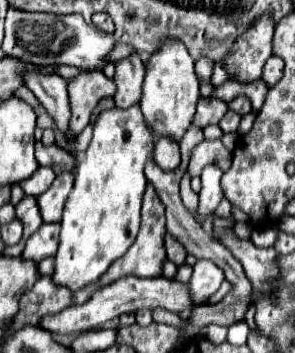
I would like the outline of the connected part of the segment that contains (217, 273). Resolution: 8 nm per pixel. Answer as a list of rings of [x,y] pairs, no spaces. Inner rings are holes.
[[[206,259],[196,261],[192,279],[188,281],[194,301],[196,303],[206,301],[210,295],[214,295],[220,289],[220,285],[222,285],[224,279],[226,279],[224,277],[224,271],[216,263],[206,261]]]

